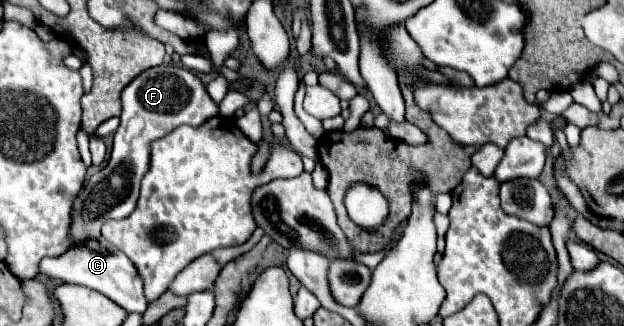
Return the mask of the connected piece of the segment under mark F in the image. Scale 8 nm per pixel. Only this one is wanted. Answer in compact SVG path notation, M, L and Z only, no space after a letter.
M170 65L150 67L132 79L122 91L122 115L120 127L114 133L112 157L100 173L94 173L84 191L74 201L72 211L72 239L74 245L84 243L90 237L100 235L100 227L106 219L124 219L136 209L140 181L150 167L150 143L172 133L180 125L202 125L210 117L216 117L218 105L210 99L204 83L188 69L174 69Z

